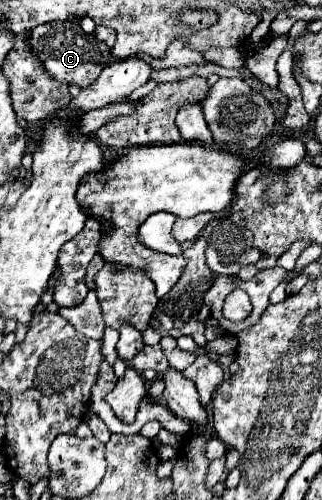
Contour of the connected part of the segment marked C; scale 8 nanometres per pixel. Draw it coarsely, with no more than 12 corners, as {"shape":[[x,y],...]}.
{"shape":[[73,21],[31,29],[45,71],[89,87],[109,55]]}

